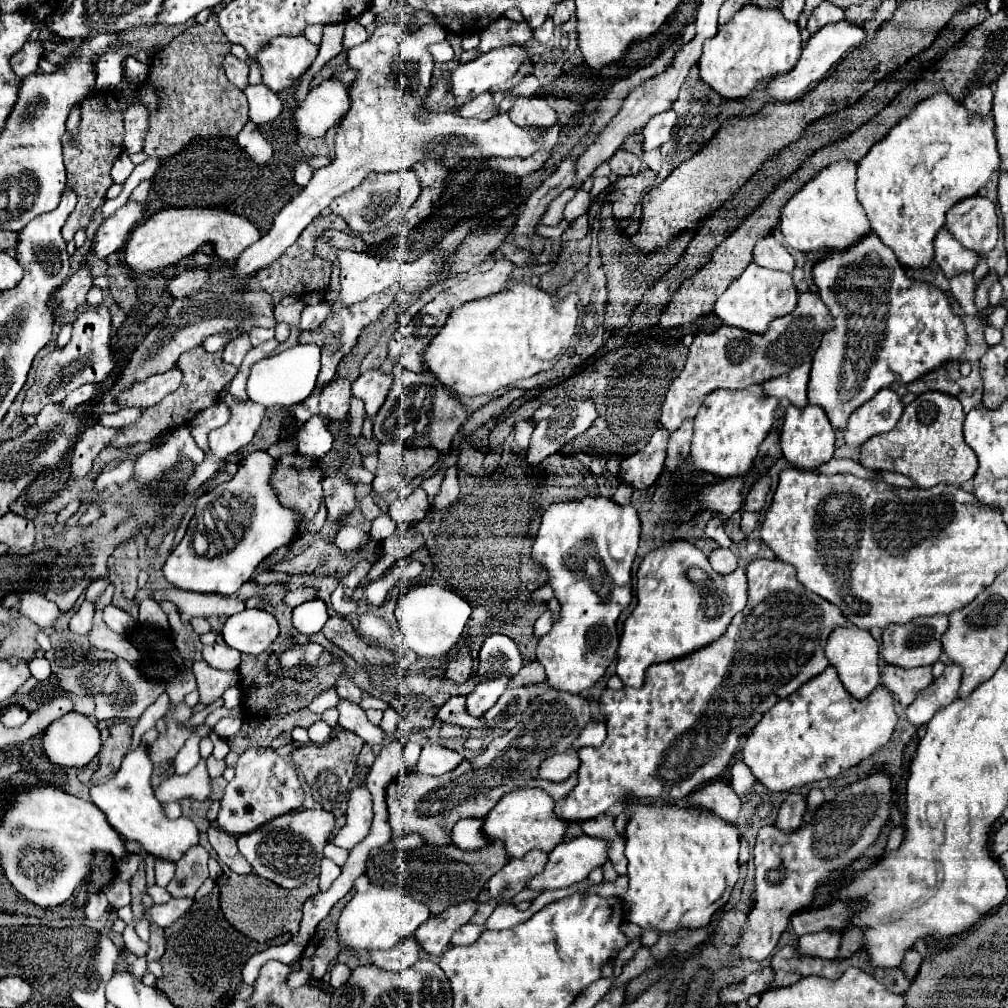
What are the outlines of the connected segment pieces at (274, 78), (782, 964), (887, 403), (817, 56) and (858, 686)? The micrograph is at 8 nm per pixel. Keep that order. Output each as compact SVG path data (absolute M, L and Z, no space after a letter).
M304 35L298 37L276 37L268 41L260 53L256 53L256 63L262 71L262 83L280 93L290 89L292 83L306 73L318 55L318 47L310 43Z
M782 947L770 959L770 967L774 969L774 981L770 989L794 985L798 979L808 975L822 975L826 979L838 979L850 965L860 967L864 971L874 971L868 965L868 957L864 951L856 951L850 959L844 961L826 961L826 959L810 959L810 957L796 957L796 947Z
M882 389L878 395L874 395L868 403L858 407L850 415L848 427L844 431L846 445L860 447L870 437L888 433L896 427L902 411L902 399L892 389Z
M840 21L836 25L826 25L818 35L812 35L810 41L804 45L802 57L800 57L796 69L792 69L788 75L778 75L778 77L774 77L774 81L770 81L770 95L778 97L780 101L800 99L814 83L822 81L830 73L830 69L844 57L844 53L850 47L858 47L864 39L866 39L864 29L860 25L856 25L854 21Z
M838 627L834 635L830 635L826 643L826 657L832 667L836 667L838 677L846 691L858 699L864 701L878 685L880 685L880 663L878 663L878 641L864 629L858 627Z

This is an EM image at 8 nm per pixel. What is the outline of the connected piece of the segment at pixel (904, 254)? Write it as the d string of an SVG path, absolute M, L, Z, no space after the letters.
M938 93L912 109L908 117L904 117L894 129L890 129L888 137L876 143L858 163L858 201L862 203L870 219L872 231L886 247L894 251L902 267L928 267L934 259L934 237L944 227L946 211L958 201L976 195L978 189L986 185L990 175L996 173L1000 155L996 149L992 121L992 117L970 117L962 103L946 97L946 93Z

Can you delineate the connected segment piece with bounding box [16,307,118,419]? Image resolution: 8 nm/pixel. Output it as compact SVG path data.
M106 307L98 309L88 309L78 315L76 327L72 331L72 339L68 341L66 347L52 351L46 355L38 369L36 369L36 381L34 385L26 391L26 399L22 407L16 411L20 419L26 419L30 415L38 415L42 407L50 403L60 403L66 393L72 389L84 385L84 383L100 383L104 381L110 371L116 367L118 357L110 349L110 313Z

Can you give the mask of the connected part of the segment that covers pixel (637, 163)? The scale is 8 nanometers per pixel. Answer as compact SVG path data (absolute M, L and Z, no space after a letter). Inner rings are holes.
M618 149L618 153L614 153L614 157L610 159L610 169L618 177L638 175L642 171L642 159L626 149Z

